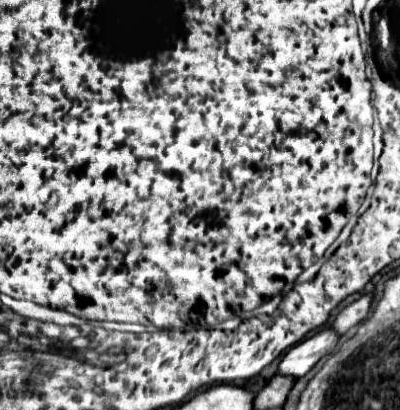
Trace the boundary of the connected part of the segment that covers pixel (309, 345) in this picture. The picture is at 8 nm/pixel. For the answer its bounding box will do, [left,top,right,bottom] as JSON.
[277,329,341,379]

